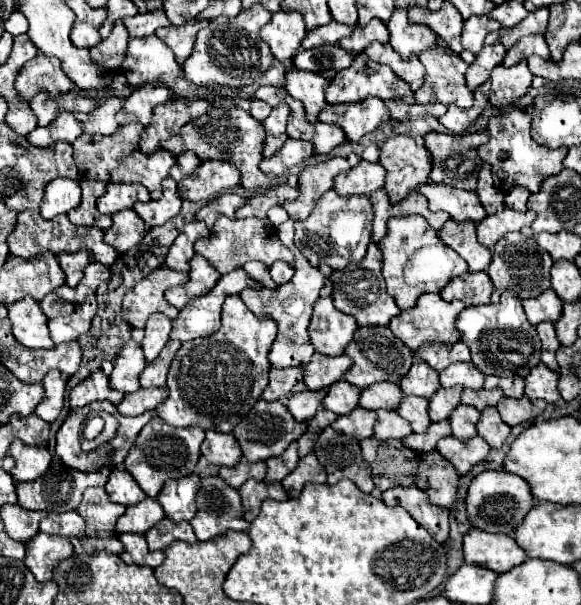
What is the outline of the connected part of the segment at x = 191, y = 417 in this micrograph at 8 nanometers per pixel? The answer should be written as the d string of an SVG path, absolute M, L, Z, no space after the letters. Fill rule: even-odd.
M229 295L223 303L221 311L221 329L209 337L199 337L193 341L187 341L181 345L177 351L169 375L167 375L167 387L169 387L169 397L167 401L157 407L157 415L169 423L171 427L203 427L203 431L213 429L221 433L231 433L233 427L241 421L243 415L249 413L249 409L259 401L263 389L267 387L269 379L269 361L267 353L269 347L275 339L277 327L273 325L271 317L255 317L251 311L245 307L245 303L239 299L239 295Z

